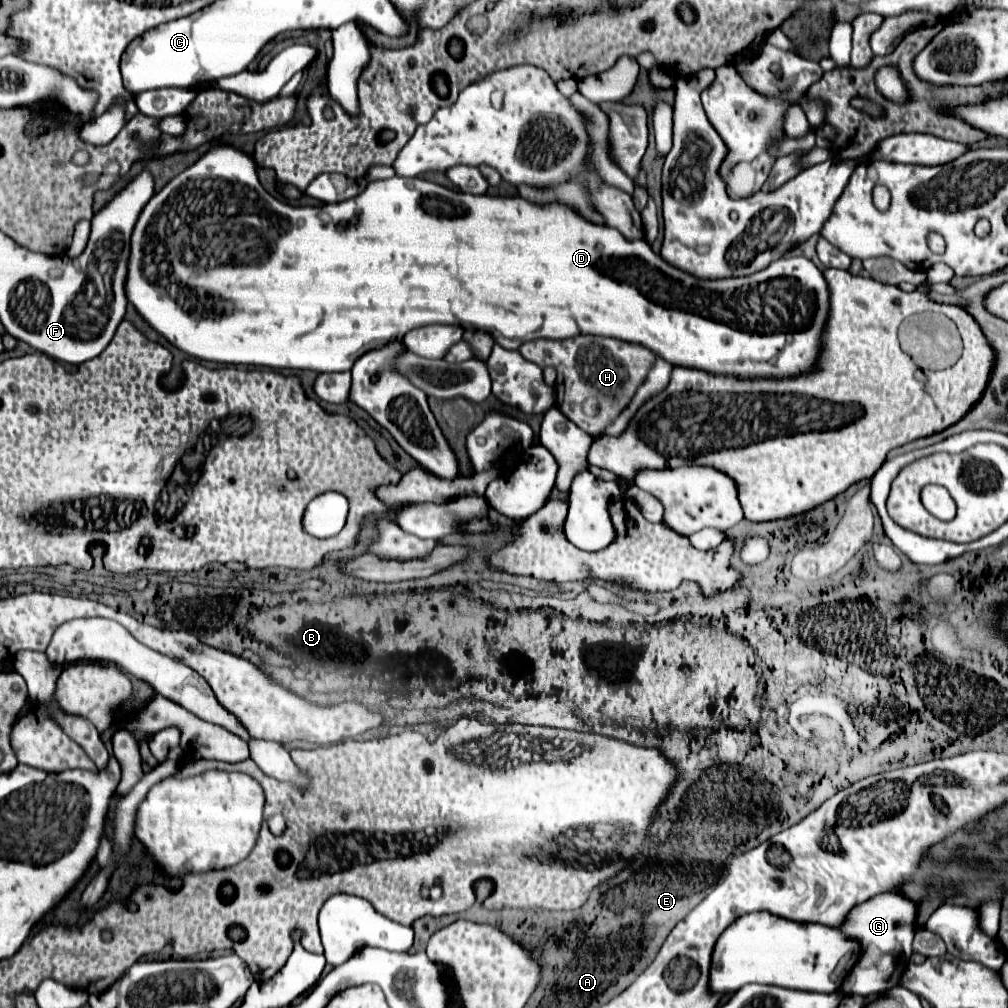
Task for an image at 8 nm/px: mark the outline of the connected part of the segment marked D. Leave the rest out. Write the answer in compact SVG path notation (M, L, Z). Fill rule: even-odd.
M215 146L213 150L209 150L203 158L199 158L193 166L189 166L185 172L181 172L179 176L175 176L161 192L157 192L145 206L145 210L141 212L137 226L133 230L131 236L131 258L129 258L129 302L137 308L137 312L161 334L165 336L173 346L177 346L179 350L183 350L185 354L199 358L199 360L211 360L211 362L227 362L227 364L255 364L255 366L269 366L269 368L293 368L293 370L315 370L315 372L345 372L351 370L351 366L355 364L355 360L375 348L383 348L385 344L389 344L393 338L395 340L403 340L403 336L413 330L413 328L421 328L421 326L429 326L429 324L451 324L451 326L461 326L465 330L481 330L481 332L489 332L495 342L503 348L509 350L517 350L523 342L529 340L567 340L579 334L589 334L589 336L609 336L609 338L617 338L623 342L631 342L631 344L643 344L645 348L649 348L655 356L667 360L671 366L687 366L687 368L697 368L697 370L705 370L711 374L721 374L721 376L733 376L733 378L789 378L789 376L801 376L807 372L813 372L817 368L817 360L819 360L819 352L821 352L821 332L825 332L825 324L829 318L829 288L827 282L823 278L823 272L809 260L803 256L797 258L779 258L775 262L771 262L765 270L759 270L755 274L749 276L739 276L739 278L719 278L719 280L701 280L695 278L693 274L687 274L675 266L671 266L669 262L665 262L659 254L655 254L651 250L651 246L645 240L627 240L621 232L617 232L615 228L609 226L601 226L601 224L593 224L589 220L585 220L581 214L577 214L571 206L561 204L561 202L549 202L549 204L533 204L521 196L489 196L489 194L467 194L467 192L455 192L449 188L443 188L439 184L421 180L421 178L387 178L387 180L377 180L377 182L369 182L369 186L361 192L359 198L351 198L345 202L337 202L337 204L325 204L319 208L313 206L289 206L279 202L277 198L273 198L269 192L265 192L265 188L259 184L257 172L255 172L255 162L243 154L237 148L231 146ZM165 286L173 286L173 298L169 296Z

